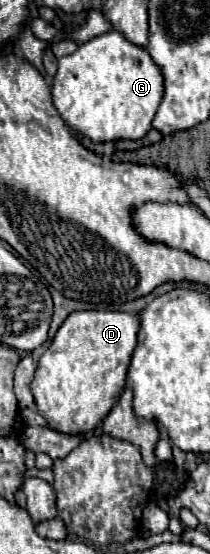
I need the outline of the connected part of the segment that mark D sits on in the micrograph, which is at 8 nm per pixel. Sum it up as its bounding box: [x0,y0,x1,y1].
[31,310,139,434]

